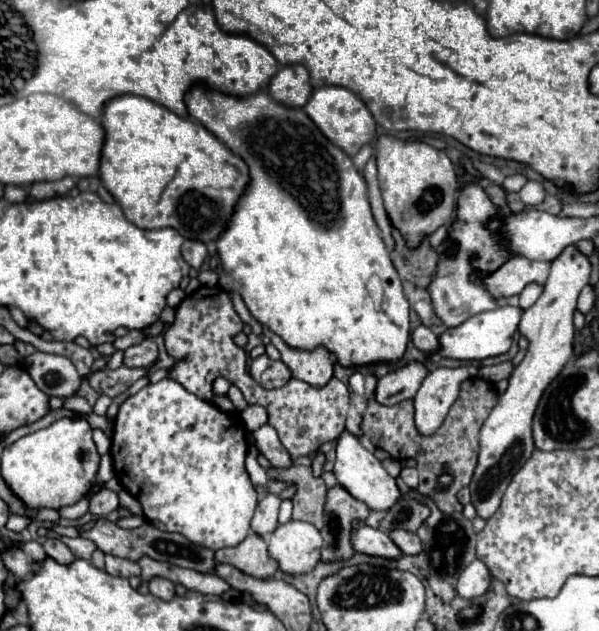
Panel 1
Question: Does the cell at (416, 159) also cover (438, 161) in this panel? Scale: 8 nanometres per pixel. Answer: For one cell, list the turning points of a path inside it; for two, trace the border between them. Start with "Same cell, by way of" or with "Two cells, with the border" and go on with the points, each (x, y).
Same cell, by way of (427, 157)

